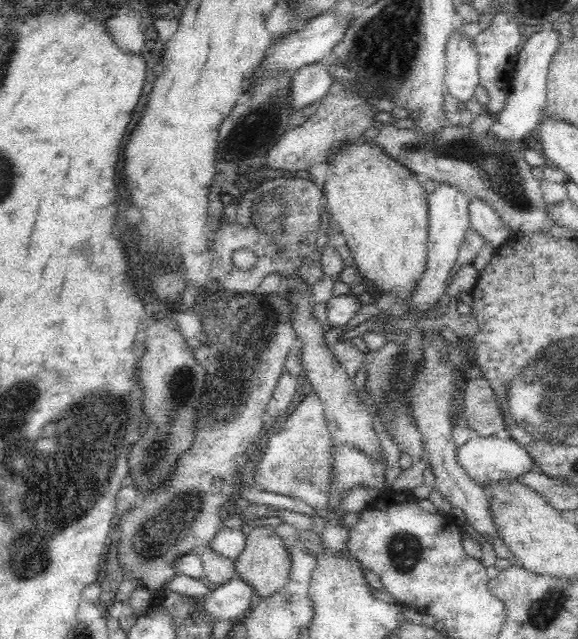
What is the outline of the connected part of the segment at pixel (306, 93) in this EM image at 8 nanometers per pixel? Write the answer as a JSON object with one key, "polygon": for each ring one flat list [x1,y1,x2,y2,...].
{"polygon":[[305,65,291,76,289,105,293,110,302,109,323,98,332,84,331,74,318,65]]}

